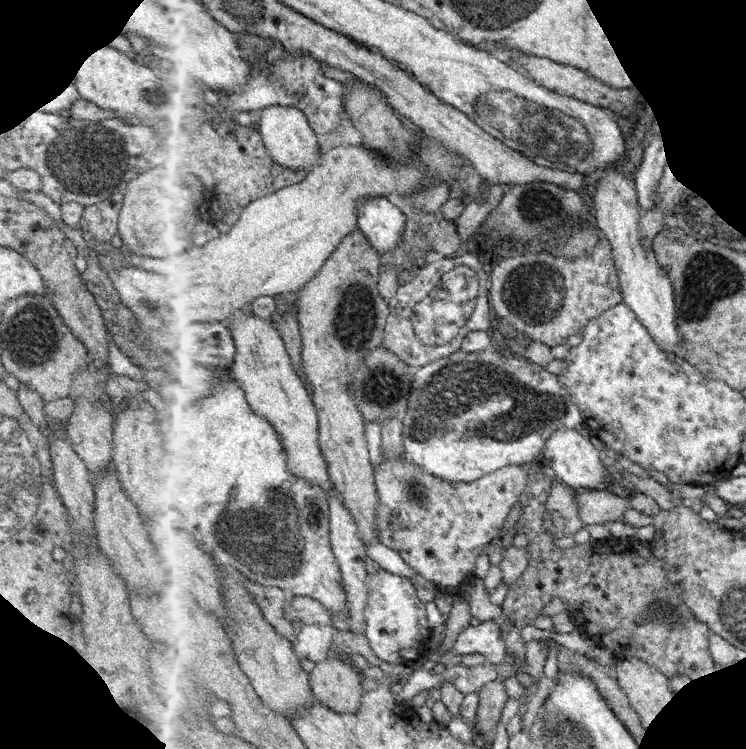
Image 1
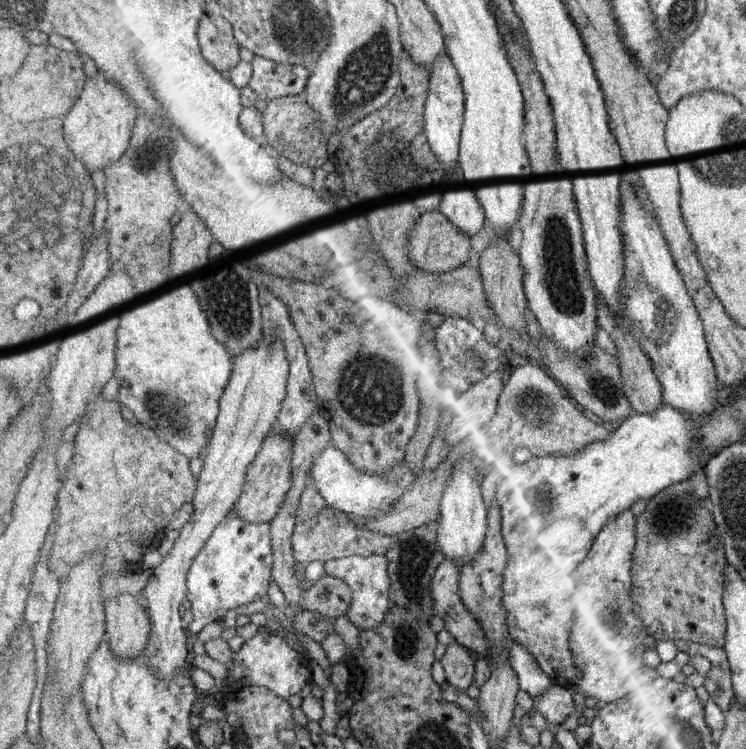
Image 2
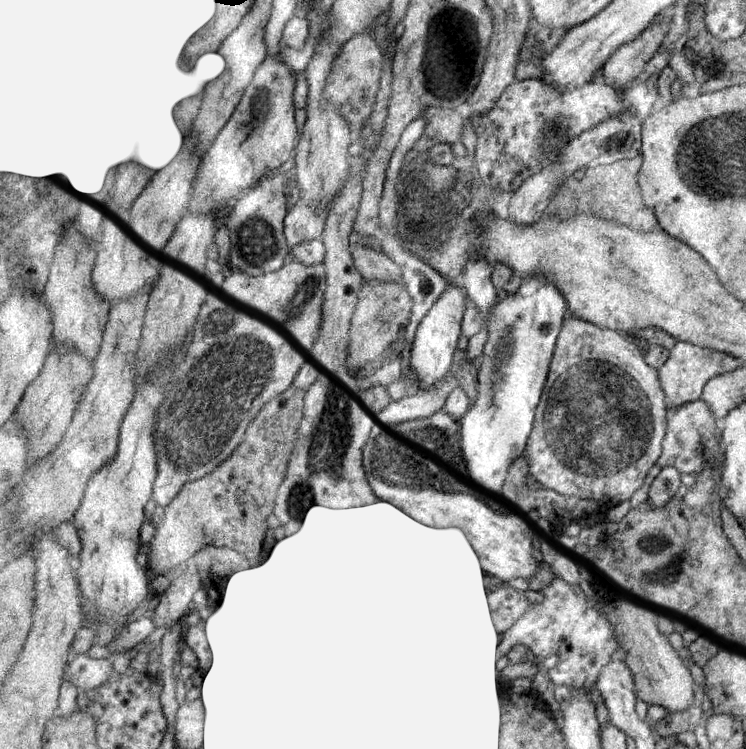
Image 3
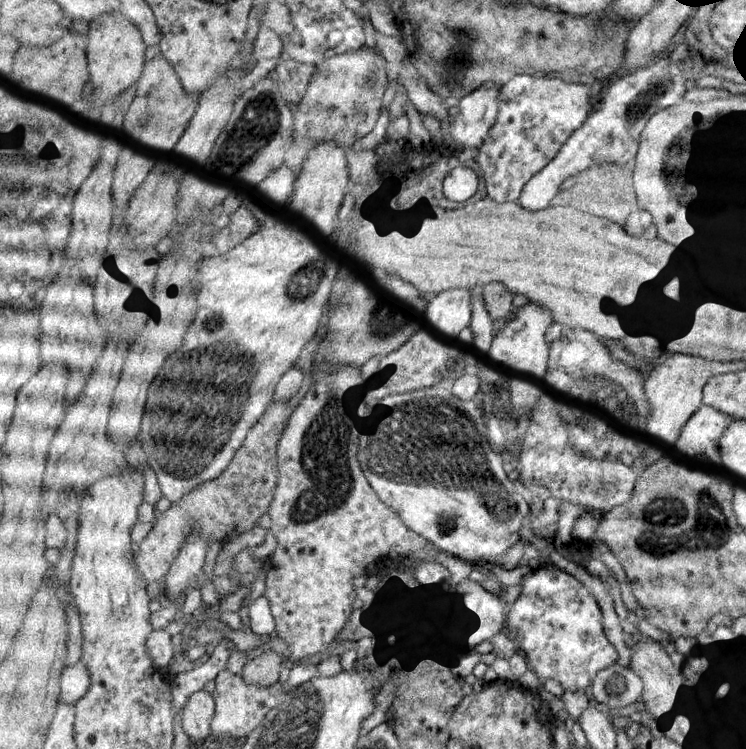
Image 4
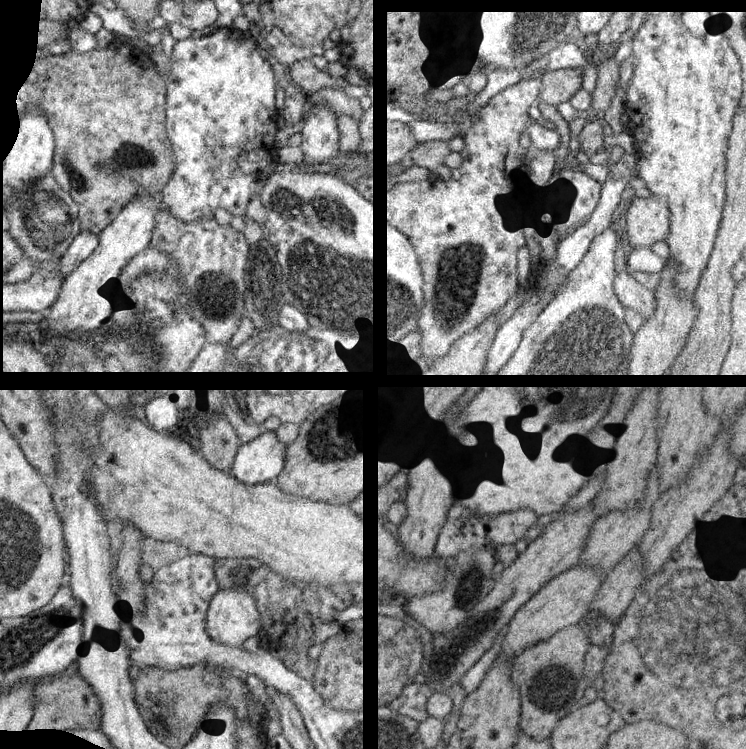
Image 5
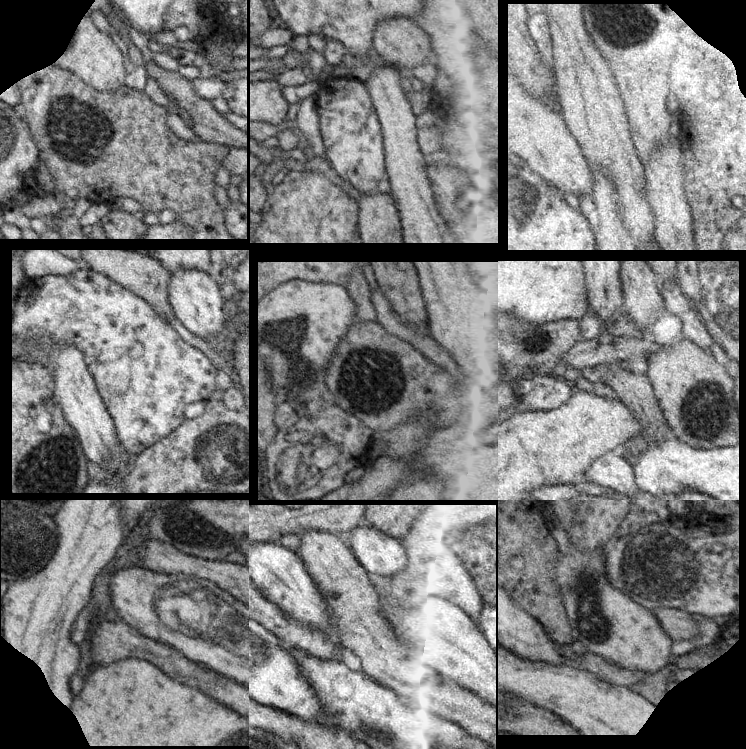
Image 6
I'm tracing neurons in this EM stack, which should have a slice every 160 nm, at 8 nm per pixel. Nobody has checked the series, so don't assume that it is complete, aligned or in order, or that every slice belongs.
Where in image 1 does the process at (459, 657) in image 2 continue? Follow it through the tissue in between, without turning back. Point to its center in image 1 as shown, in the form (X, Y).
(597, 506)

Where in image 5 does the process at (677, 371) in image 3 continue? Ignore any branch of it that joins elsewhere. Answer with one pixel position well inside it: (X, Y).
(81, 304)

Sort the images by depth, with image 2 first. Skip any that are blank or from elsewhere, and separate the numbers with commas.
2, 6, 1, 5, 4, 3

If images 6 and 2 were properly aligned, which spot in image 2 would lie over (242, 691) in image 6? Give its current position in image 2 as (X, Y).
(669, 212)

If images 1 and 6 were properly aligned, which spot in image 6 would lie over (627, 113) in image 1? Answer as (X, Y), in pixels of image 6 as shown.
(123, 638)

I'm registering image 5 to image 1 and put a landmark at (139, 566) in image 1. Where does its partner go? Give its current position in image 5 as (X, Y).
(669, 451)

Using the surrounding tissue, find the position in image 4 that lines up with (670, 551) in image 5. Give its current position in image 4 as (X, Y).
(67, 240)

